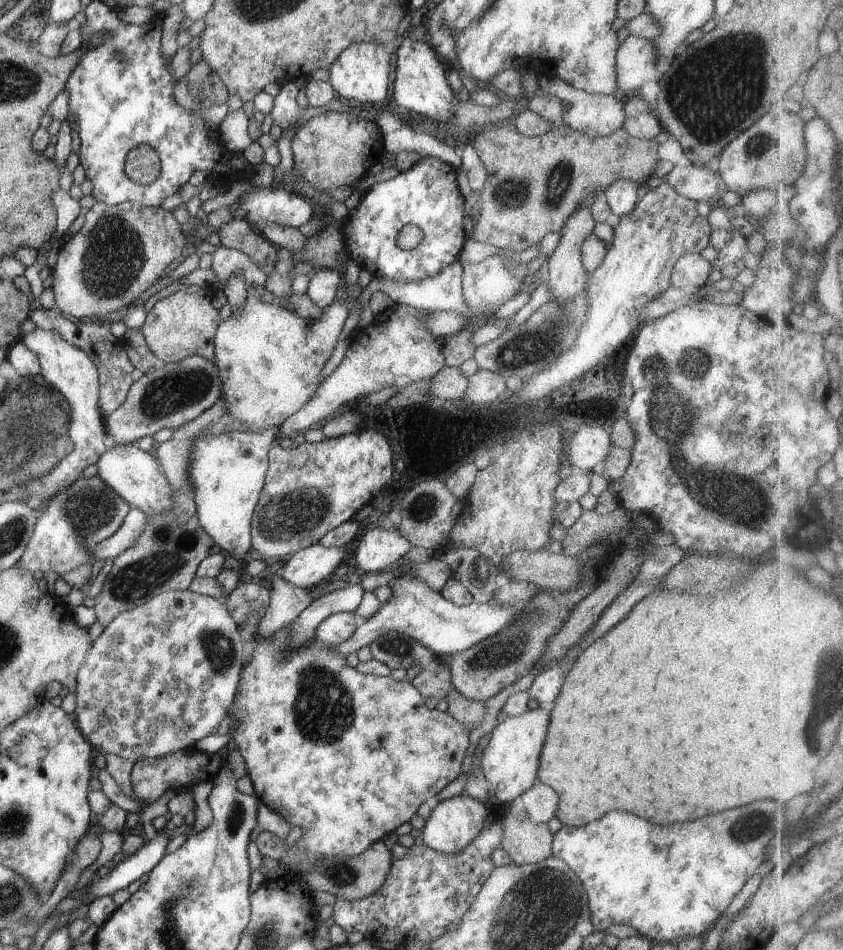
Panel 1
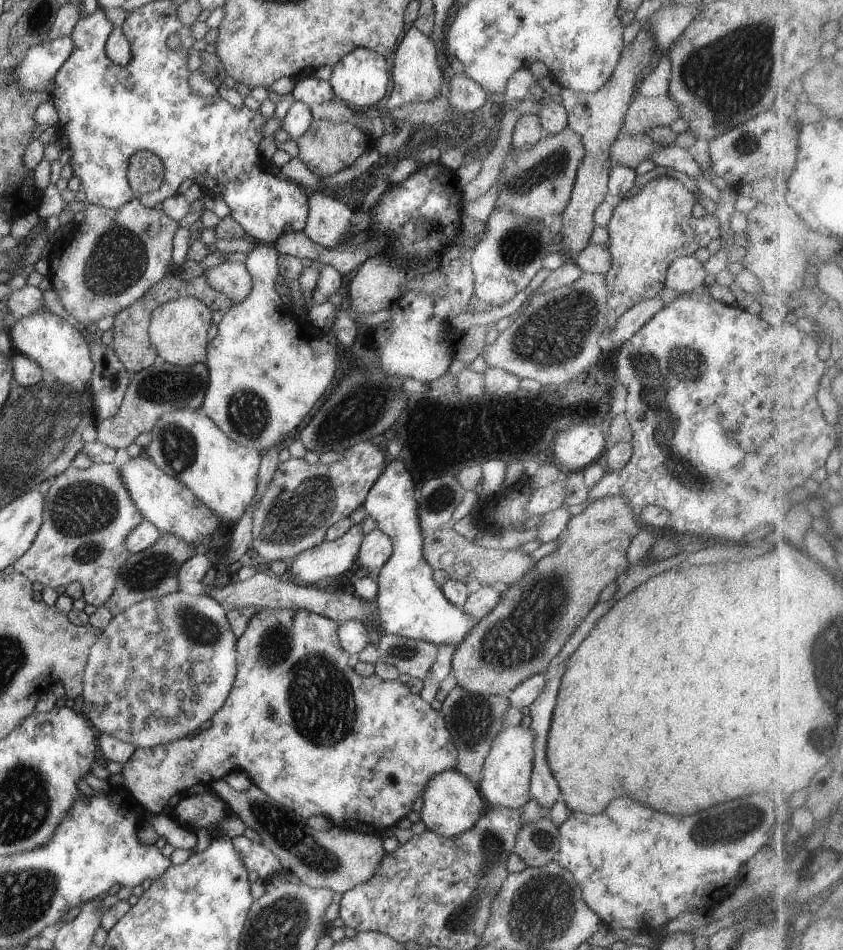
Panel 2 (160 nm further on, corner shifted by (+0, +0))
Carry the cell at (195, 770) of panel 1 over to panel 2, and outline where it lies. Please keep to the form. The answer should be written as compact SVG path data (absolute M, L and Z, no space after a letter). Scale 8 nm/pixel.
M264 609L254 614L248 622L248 628L244 634L237 638L237 674L232 691L228 694L224 706L214 714L212 726L208 730L196 734L196 736L182 738L168 744L144 750L137 748L132 757L124 764L123 772L124 788L130 796L139 802L143 810L154 815L168 814L167 803L176 794L183 795L192 786L209 786L212 781L223 778L230 774L233 769L246 771L254 785L258 786L267 798L276 802L298 817L307 818L311 816L326 816L334 822L340 830L356 830L360 834L374 834L384 836L398 822L408 817L412 812L413 805L418 798L422 798L424 788L428 786L428 780L436 778L438 774L444 774L446 770L456 770L456 744L452 740L452 734L448 732L444 714L437 712L426 702L422 696L412 694L406 684L399 681L382 680L380 676L371 675L362 677L354 671L348 662L349 655L340 645L338 634L338 623L306 610L291 609Z

